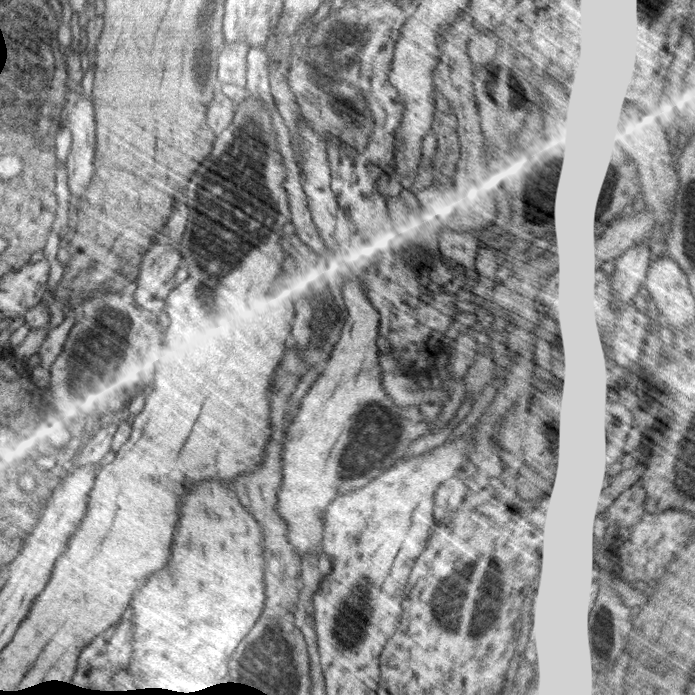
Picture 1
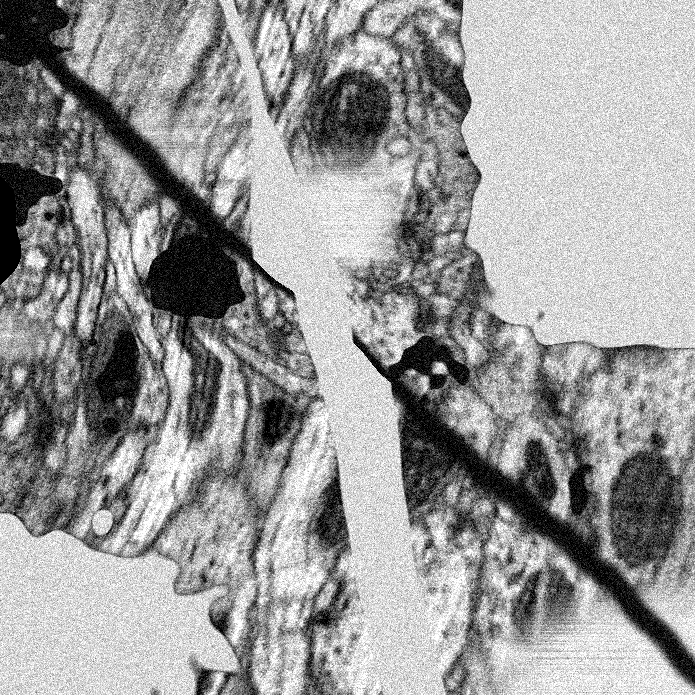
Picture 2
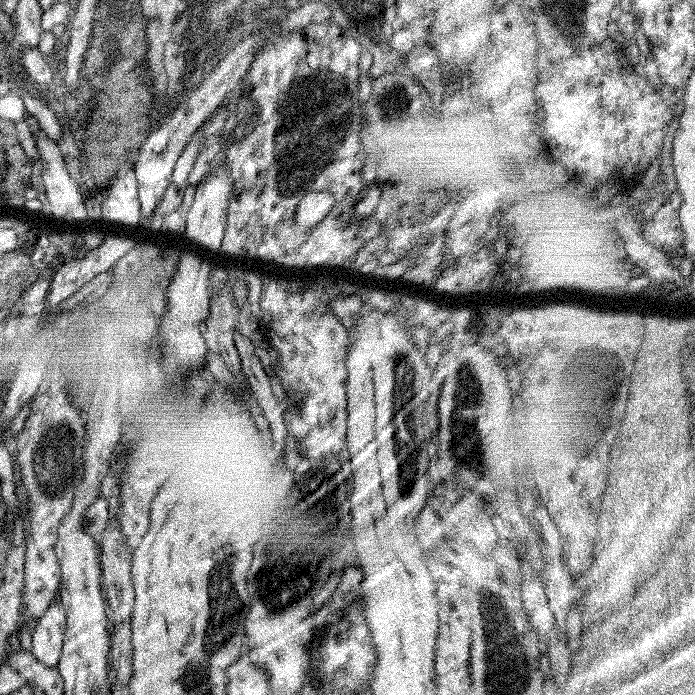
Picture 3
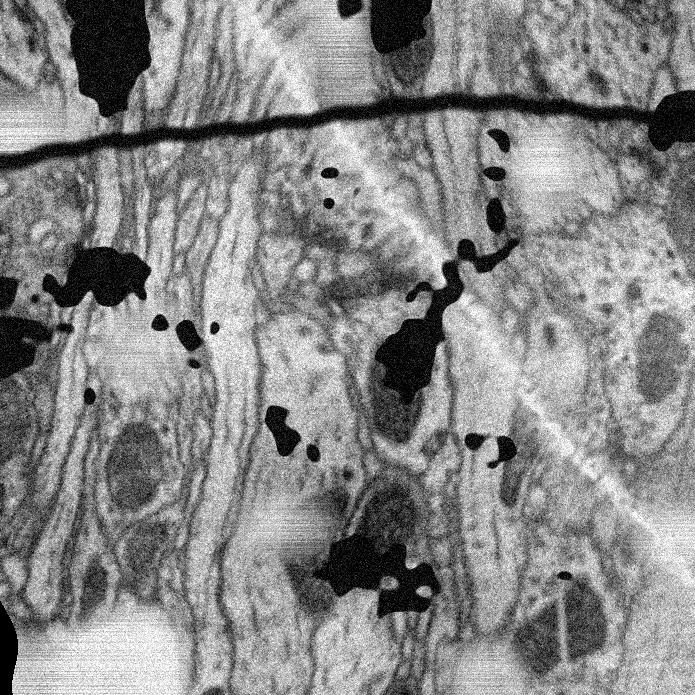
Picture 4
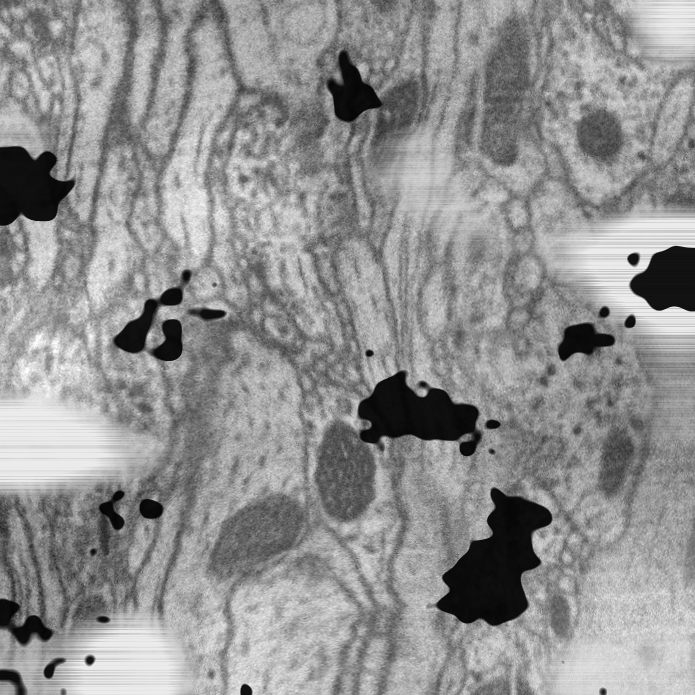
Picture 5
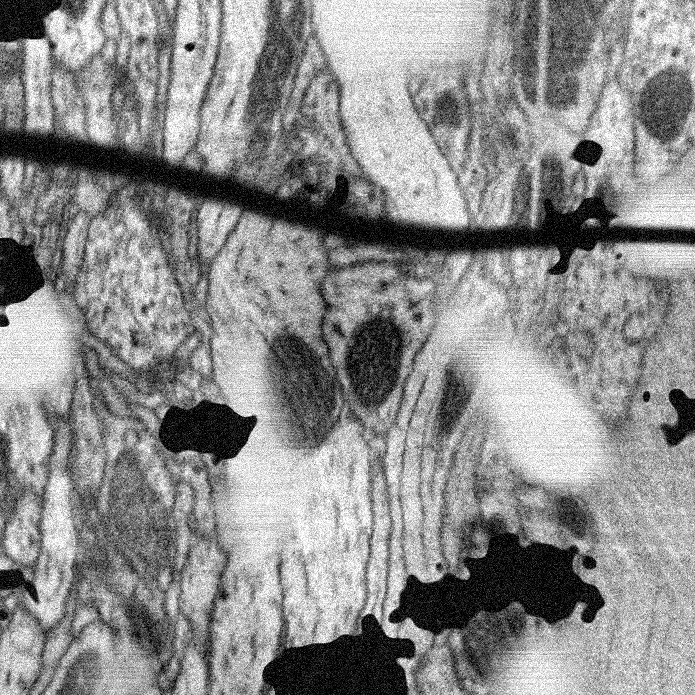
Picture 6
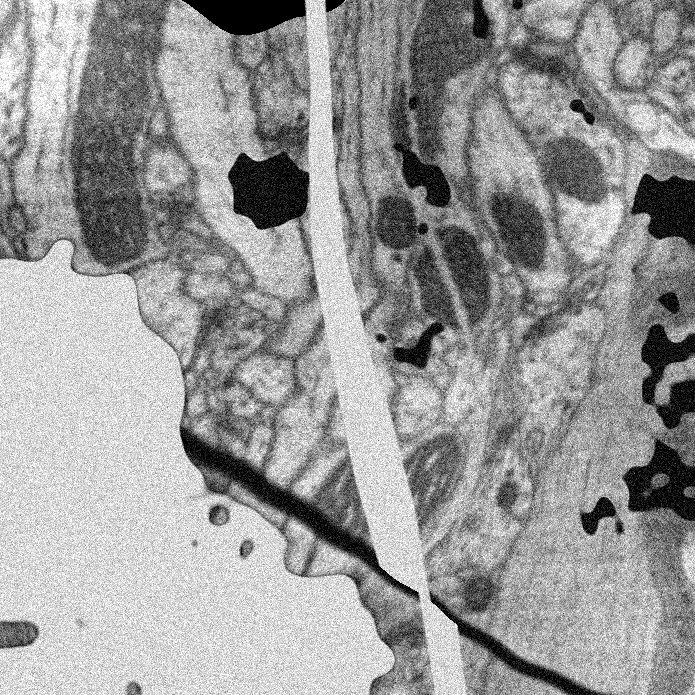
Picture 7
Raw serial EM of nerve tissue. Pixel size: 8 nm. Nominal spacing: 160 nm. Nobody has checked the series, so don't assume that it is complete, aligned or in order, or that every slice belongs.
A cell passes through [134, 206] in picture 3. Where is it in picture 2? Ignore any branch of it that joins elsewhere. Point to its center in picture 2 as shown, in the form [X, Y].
[146, 235]

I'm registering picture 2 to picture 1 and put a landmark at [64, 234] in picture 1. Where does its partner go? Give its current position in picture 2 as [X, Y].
[70, 241]

